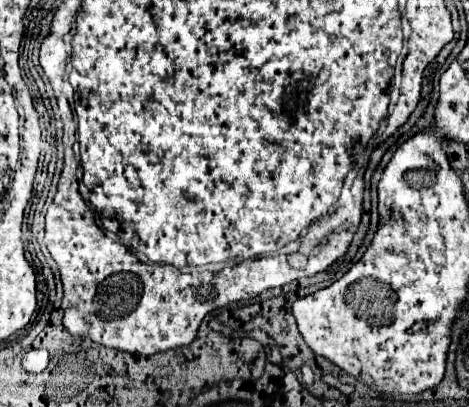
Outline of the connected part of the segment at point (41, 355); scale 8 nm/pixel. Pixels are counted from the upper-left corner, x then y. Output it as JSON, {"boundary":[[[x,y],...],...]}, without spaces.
{"boundary":[[[30,350],[24,356],[24,368],[28,372],[42,372],[48,366],[48,350]]]}

